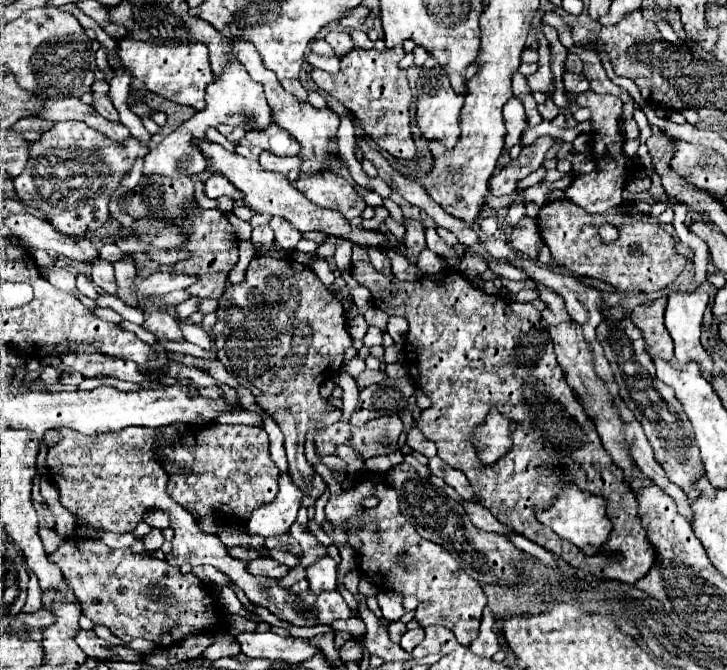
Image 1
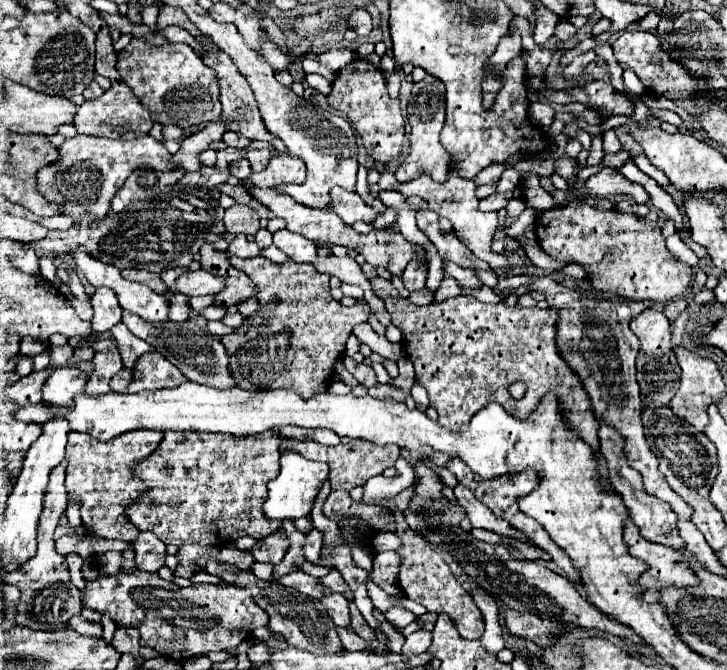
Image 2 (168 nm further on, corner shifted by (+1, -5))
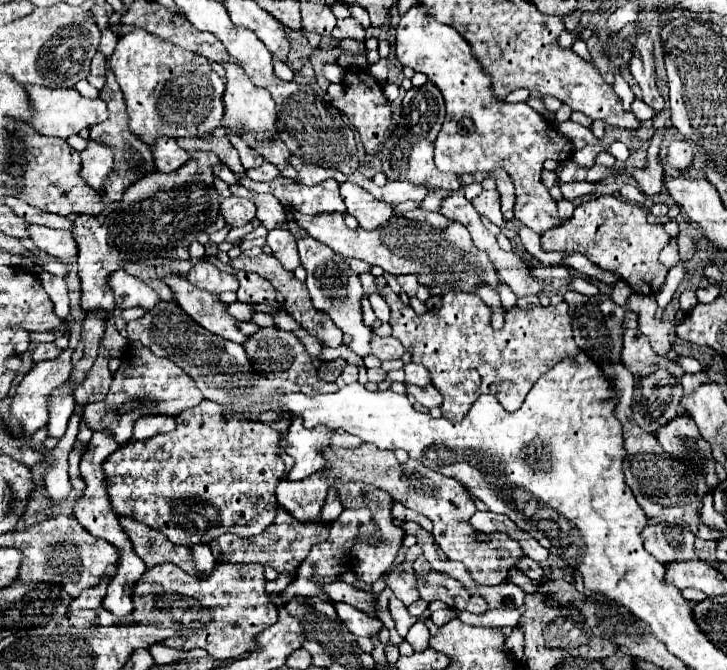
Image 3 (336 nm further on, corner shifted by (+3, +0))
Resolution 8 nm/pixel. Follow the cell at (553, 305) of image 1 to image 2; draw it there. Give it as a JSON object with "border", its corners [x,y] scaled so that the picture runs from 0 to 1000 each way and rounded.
{"border":[[[827,631],[824,637],[824,655],[827,655],[827,676],[835,685],[835,700],[838,700],[838,718],[843,724],[843,730],[857,742],[857,751],[865,757],[868,763],[868,775],[871,781],[879,787],[879,796],[884,799],[884,804],[895,807],[895,810],[906,810],[923,819],[939,819],[942,807],[934,801],[934,790],[931,790],[931,769],[923,763],[923,757],[915,748],[906,748],[904,742],[895,742],[887,736],[884,730],[884,715],[882,709],[868,700],[860,688],[860,676],[857,676],[857,652],[849,649],[849,643],[832,631]]]}

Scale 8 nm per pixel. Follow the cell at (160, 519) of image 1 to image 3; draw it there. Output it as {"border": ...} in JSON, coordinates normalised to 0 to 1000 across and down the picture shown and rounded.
{"border":[[[285,600],[279,603],[282,609],[274,612],[274,606],[268,609],[257,609],[254,615],[249,615],[243,621],[243,630],[249,630],[246,639],[241,639],[238,645],[230,648],[216,648],[213,654],[205,657],[191,657],[191,660],[177,660],[172,666],[166,666],[161,675],[155,675],[147,687],[144,687],[144,707],[150,713],[150,743],[153,743],[153,755],[155,764],[161,770],[175,770],[183,773],[188,779],[199,779],[202,785],[210,785],[216,794],[227,797],[238,812],[249,812],[249,815],[268,815],[268,812],[287,812],[293,809],[293,803],[320,794],[326,800],[354,800],[359,797],[370,782],[376,782],[378,767],[384,761],[384,752],[378,746],[378,722],[381,716],[392,707],[392,690],[387,684],[387,678],[381,678],[381,666],[384,666],[384,648],[381,642],[376,642],[373,636],[362,633],[362,630],[331,630],[331,627],[309,627],[304,618],[304,606],[296,600]]]}

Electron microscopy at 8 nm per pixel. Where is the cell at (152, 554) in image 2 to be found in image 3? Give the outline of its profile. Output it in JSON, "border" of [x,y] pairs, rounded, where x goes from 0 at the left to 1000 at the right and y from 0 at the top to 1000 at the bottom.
{"border":[[[164,773],[164,779],[166,779],[169,791],[175,794],[175,800],[180,803],[188,830],[202,842],[202,848],[210,848],[210,845],[224,842],[224,839],[235,839],[235,842],[243,842],[257,857],[271,860],[268,845],[263,839],[260,818],[232,809],[224,797],[219,797],[216,791],[199,785],[188,776]]]}

